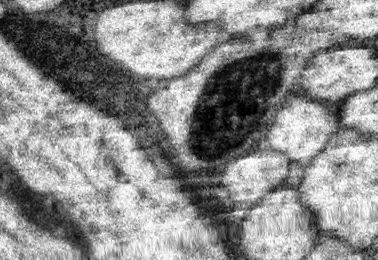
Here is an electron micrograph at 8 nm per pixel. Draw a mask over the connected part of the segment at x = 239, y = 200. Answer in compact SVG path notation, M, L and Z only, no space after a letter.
M269 148L267 150L255 150L243 158L231 160L223 170L221 184L229 192L229 200L233 204L241 204L243 208L251 208L251 206L255 208L261 202L261 198L287 186L289 170L291 170L291 162L281 152L273 152Z

